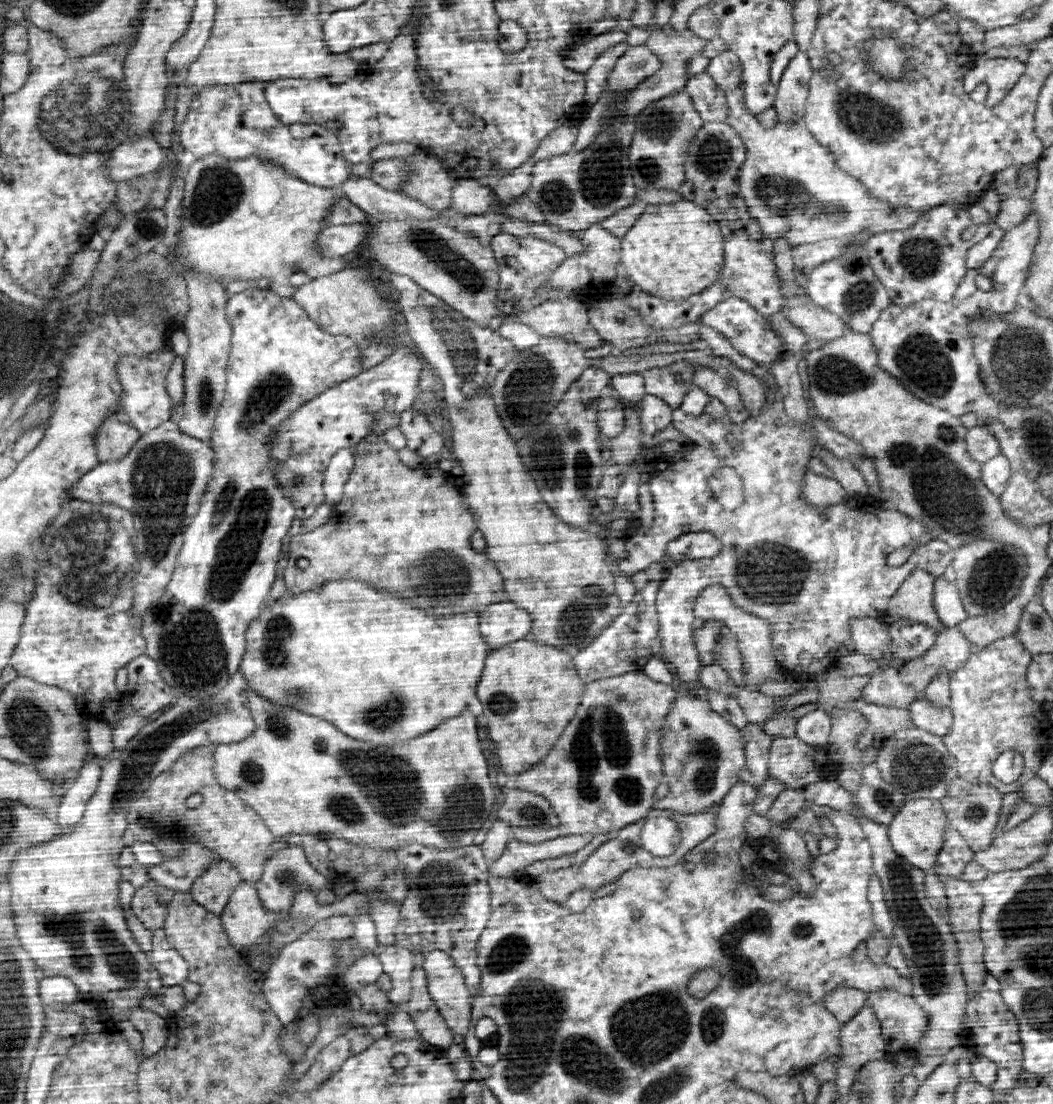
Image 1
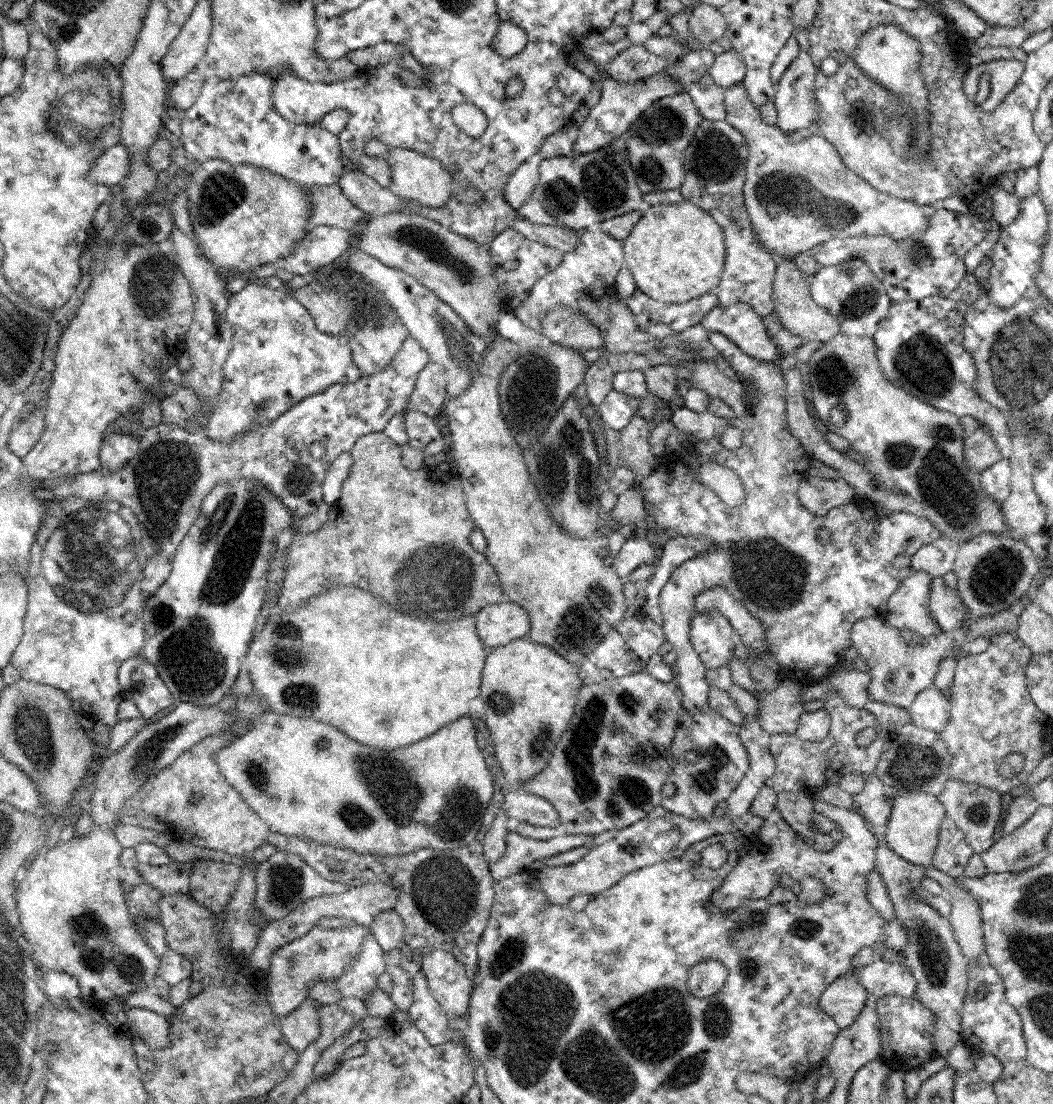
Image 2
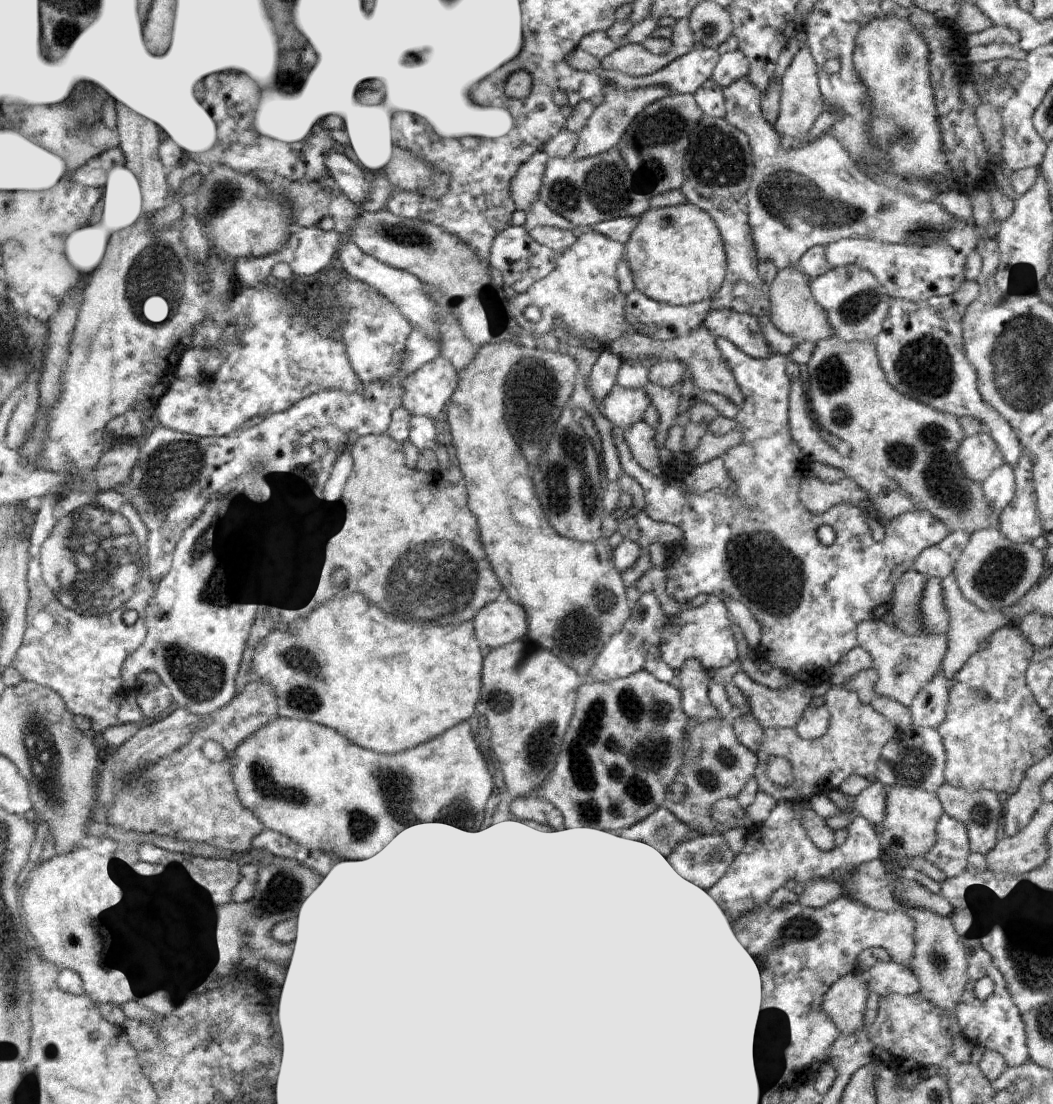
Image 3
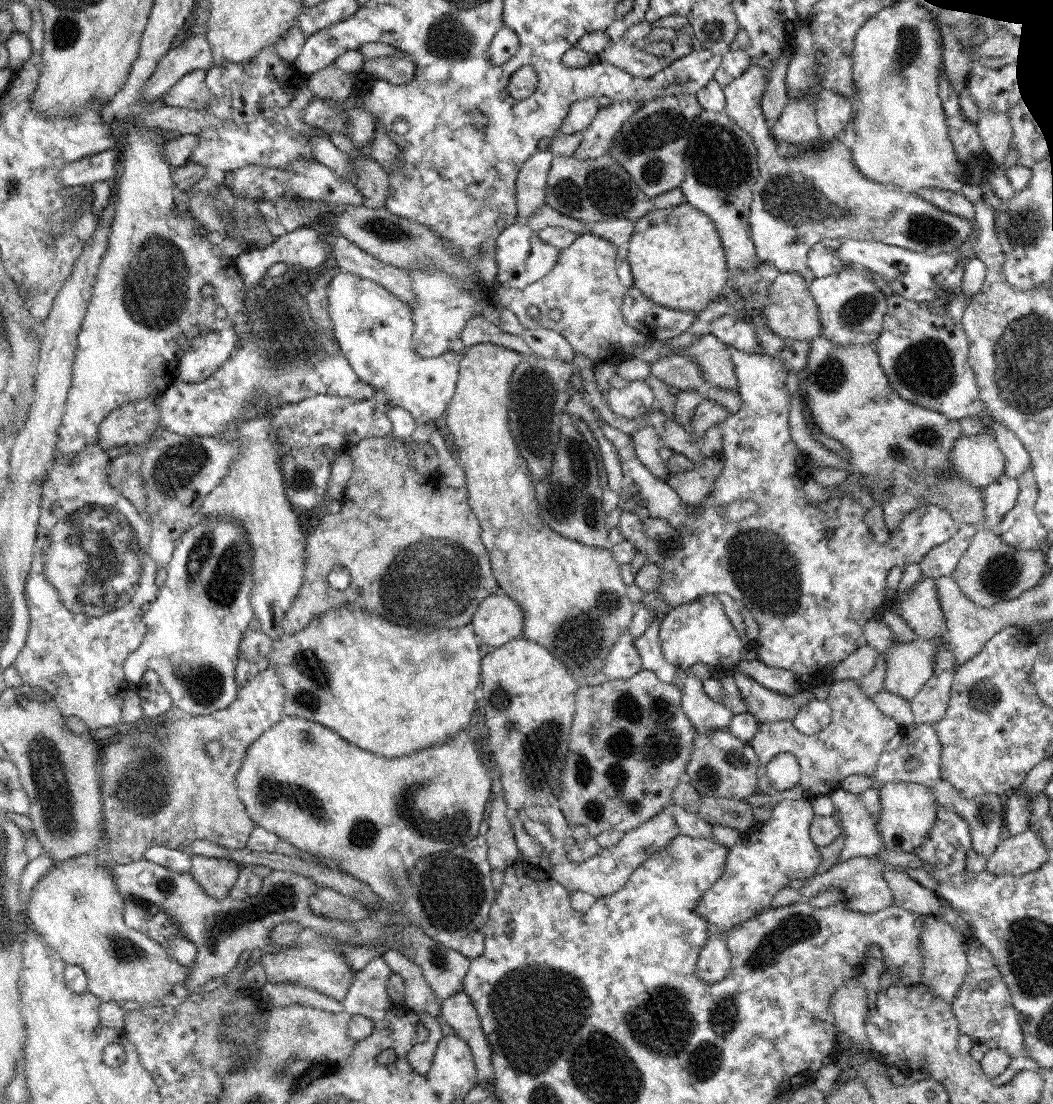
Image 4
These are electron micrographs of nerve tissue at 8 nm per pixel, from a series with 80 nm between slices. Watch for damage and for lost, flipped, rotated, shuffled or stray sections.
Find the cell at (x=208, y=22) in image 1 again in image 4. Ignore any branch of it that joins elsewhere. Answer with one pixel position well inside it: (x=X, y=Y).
(x=192, y=53)

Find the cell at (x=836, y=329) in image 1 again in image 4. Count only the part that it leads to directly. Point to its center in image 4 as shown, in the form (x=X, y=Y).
(x=791, y=313)

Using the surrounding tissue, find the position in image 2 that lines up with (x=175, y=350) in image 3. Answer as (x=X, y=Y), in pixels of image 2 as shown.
(x=175, y=350)

